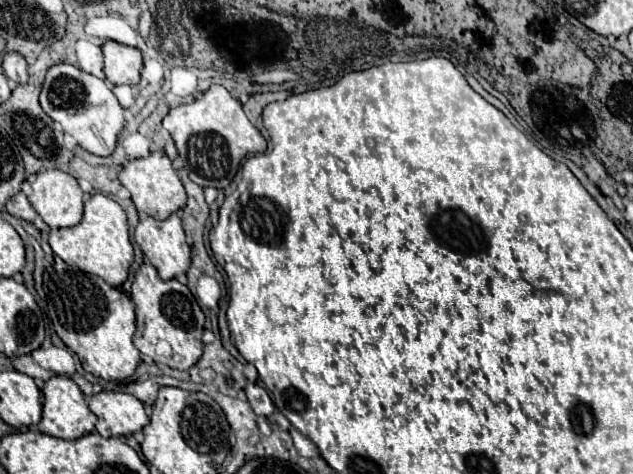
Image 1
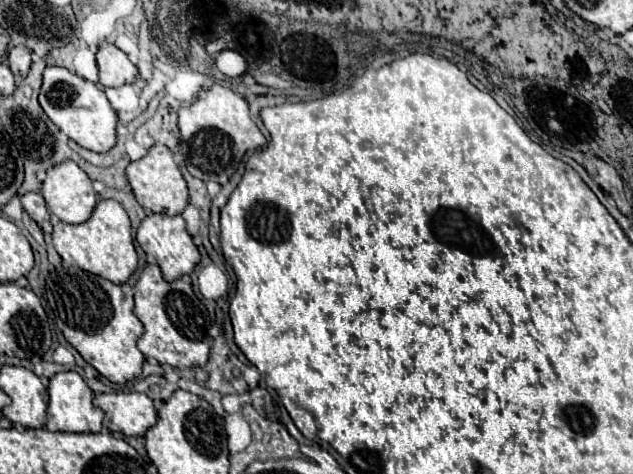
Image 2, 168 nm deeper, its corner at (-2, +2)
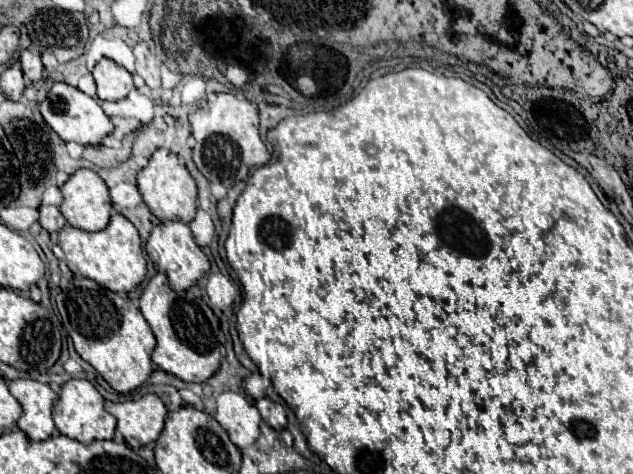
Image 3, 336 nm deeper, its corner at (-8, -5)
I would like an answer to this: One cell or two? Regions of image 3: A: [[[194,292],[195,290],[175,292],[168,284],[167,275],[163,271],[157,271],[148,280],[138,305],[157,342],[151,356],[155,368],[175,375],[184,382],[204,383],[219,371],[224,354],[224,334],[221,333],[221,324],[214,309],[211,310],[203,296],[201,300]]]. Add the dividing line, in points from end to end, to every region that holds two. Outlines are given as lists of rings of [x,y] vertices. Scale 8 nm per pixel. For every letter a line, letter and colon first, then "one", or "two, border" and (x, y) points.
A: one

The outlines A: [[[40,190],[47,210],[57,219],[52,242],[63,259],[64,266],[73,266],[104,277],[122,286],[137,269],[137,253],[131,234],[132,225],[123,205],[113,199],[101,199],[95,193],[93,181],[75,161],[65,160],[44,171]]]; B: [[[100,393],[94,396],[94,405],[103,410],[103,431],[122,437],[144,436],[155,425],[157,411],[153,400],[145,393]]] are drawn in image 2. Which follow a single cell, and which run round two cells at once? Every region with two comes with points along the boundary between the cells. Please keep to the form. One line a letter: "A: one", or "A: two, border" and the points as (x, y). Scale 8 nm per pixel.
A: two, border (99, 198), (88, 217), (82, 222), (69, 223), (60, 219), (57, 220)
B: one

